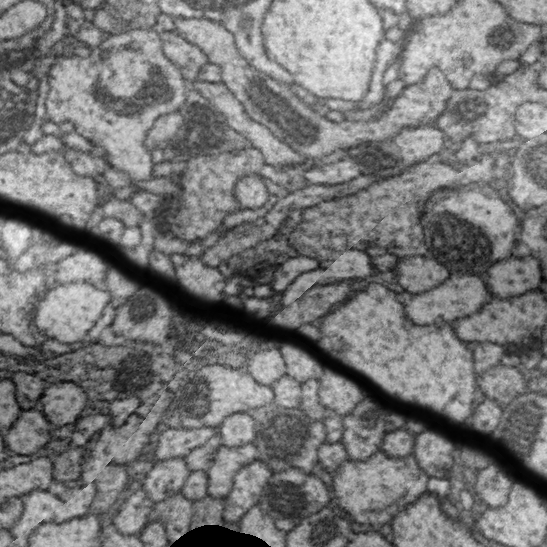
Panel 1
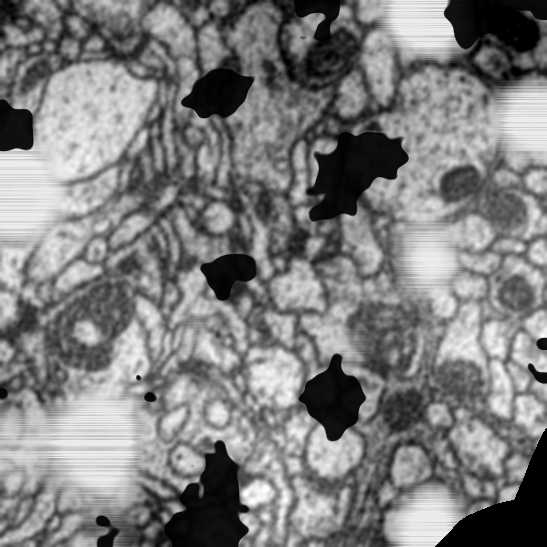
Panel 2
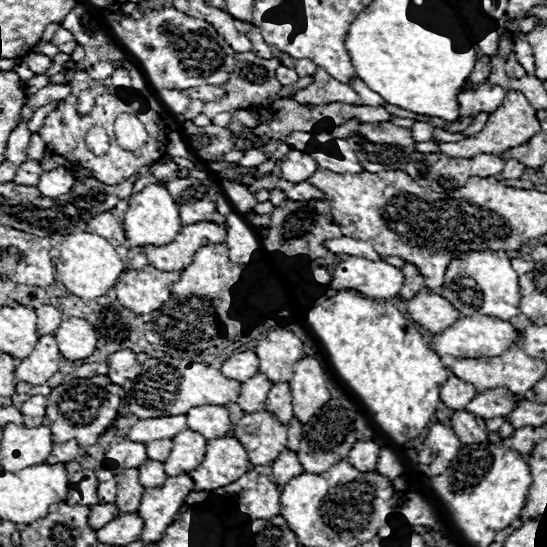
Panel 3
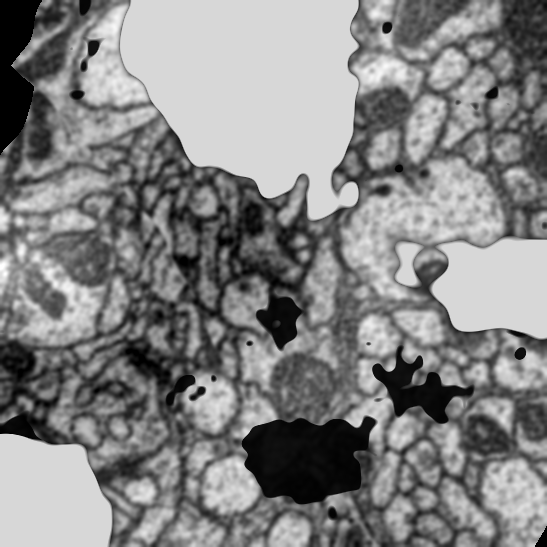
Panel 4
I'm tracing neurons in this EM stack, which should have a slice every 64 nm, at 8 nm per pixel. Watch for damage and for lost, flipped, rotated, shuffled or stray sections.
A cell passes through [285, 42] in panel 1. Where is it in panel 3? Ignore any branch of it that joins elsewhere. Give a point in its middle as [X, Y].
[407, 47]

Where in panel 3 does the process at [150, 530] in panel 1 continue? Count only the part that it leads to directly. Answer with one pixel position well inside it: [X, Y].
[106, 484]

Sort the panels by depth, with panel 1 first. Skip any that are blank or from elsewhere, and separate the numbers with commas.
1, 2, 4, 3

